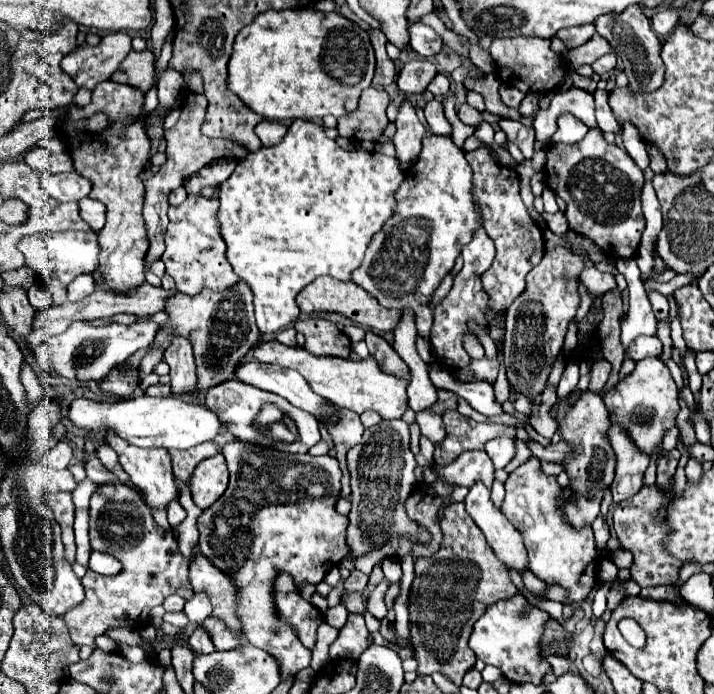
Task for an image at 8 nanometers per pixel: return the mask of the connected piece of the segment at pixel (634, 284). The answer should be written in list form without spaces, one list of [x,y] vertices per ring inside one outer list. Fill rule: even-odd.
[[[622,259],[616,263],[618,271],[626,277],[628,291],[630,291],[630,309],[626,319],[622,321],[622,345],[628,345],[640,335],[656,335],[656,317],[652,313],[648,295],[644,291],[644,283],[640,281],[640,271],[634,259]]]

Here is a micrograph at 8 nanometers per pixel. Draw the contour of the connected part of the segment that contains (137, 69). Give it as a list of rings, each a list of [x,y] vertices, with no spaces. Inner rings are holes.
[[[150,49],[144,51],[130,51],[128,57],[118,67],[116,75],[112,75],[112,81],[126,83],[140,87],[142,91],[148,91],[154,83],[154,55]]]

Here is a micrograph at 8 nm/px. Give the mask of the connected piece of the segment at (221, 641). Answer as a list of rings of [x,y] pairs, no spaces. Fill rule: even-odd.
[[[208,617],[208,619],[204,619],[198,627],[202,627],[202,629],[206,629],[208,633],[210,633],[210,637],[212,637],[212,643],[214,643],[214,647],[218,649],[218,651],[228,651],[228,649],[236,649],[240,643],[236,643],[236,635],[232,635],[226,627],[224,627],[224,623],[220,623],[218,619],[212,619],[212,617]]]

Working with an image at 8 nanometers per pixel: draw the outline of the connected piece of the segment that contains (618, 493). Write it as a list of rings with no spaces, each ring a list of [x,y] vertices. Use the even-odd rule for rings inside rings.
[[[612,425],[610,439],[612,439],[612,449],[618,457],[616,477],[614,477],[610,491],[612,491],[614,503],[620,503],[624,499],[634,497],[644,485],[644,473],[648,469],[650,457],[644,455],[642,451],[636,451],[628,435],[624,435],[624,431],[620,431],[620,427],[616,425]]]

